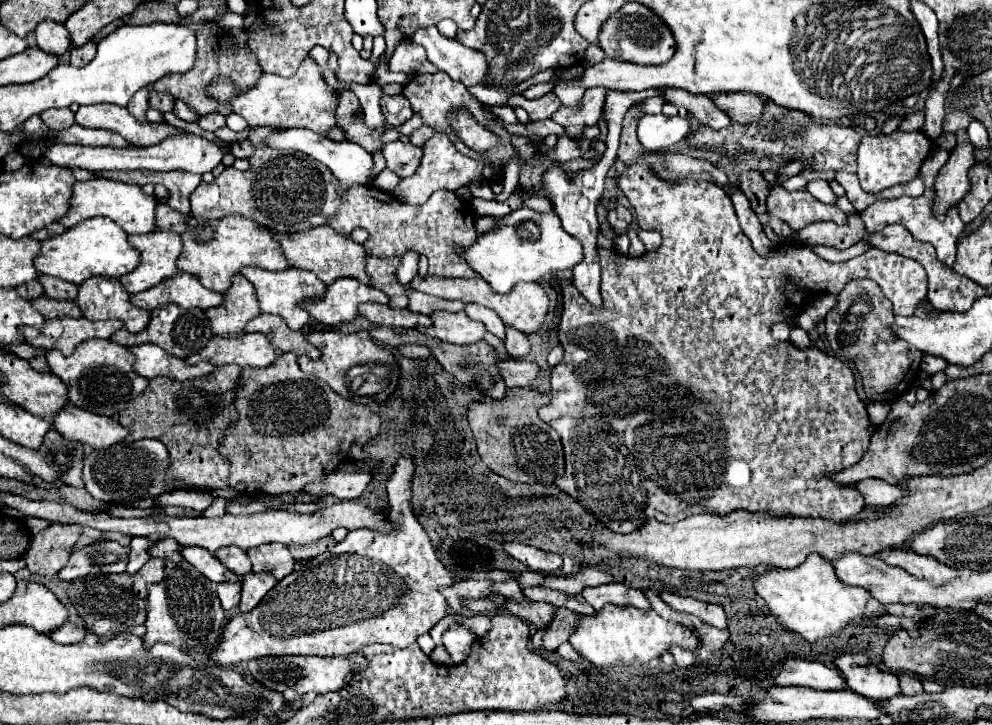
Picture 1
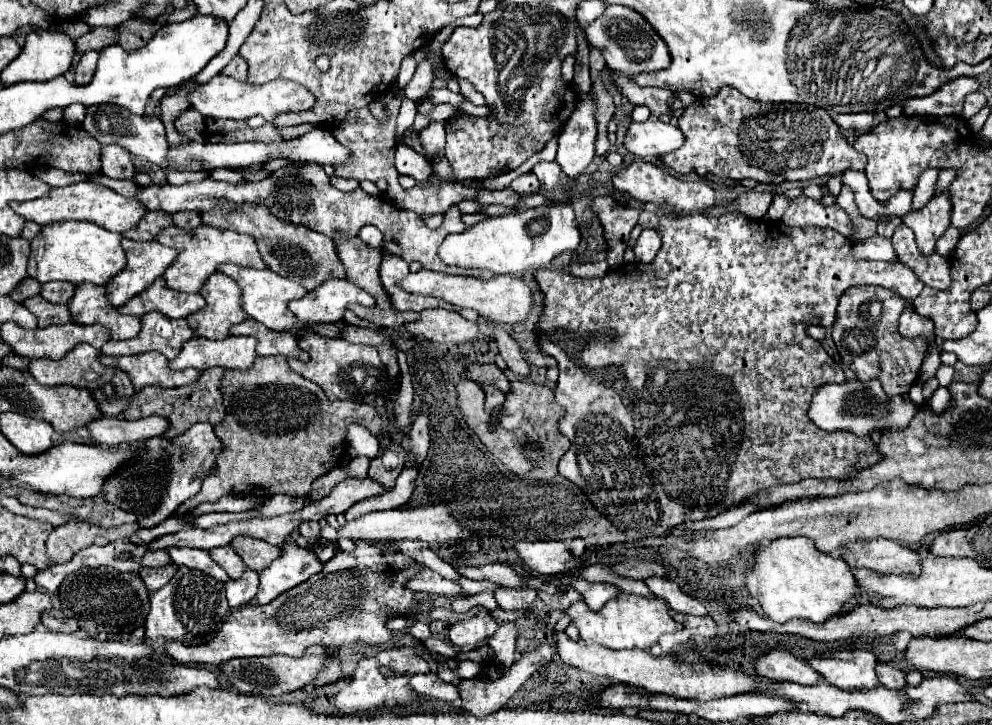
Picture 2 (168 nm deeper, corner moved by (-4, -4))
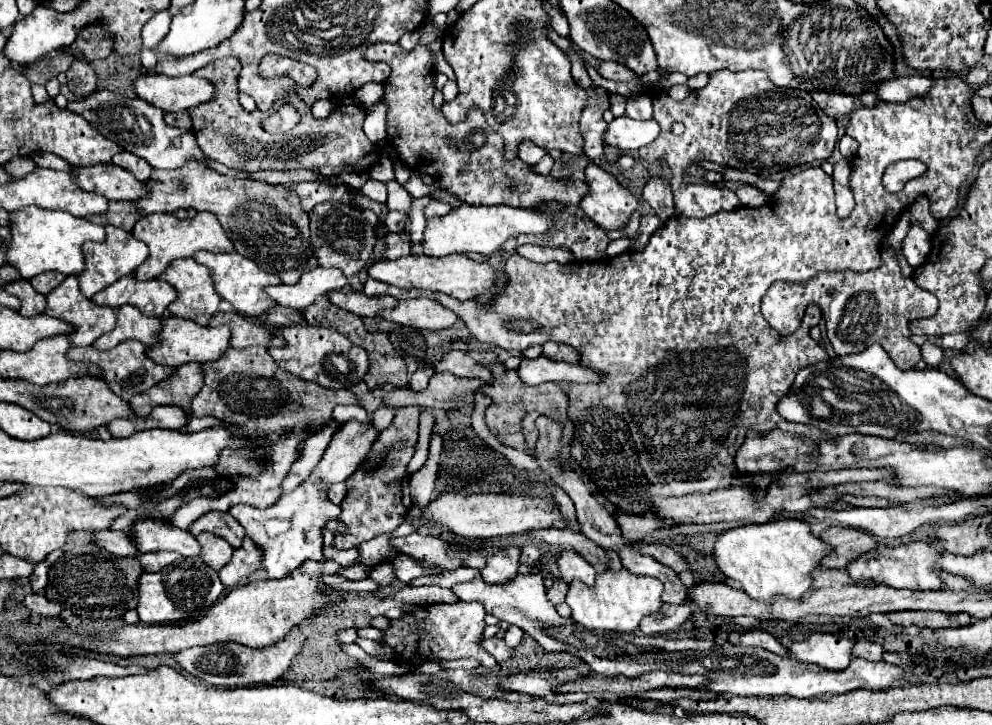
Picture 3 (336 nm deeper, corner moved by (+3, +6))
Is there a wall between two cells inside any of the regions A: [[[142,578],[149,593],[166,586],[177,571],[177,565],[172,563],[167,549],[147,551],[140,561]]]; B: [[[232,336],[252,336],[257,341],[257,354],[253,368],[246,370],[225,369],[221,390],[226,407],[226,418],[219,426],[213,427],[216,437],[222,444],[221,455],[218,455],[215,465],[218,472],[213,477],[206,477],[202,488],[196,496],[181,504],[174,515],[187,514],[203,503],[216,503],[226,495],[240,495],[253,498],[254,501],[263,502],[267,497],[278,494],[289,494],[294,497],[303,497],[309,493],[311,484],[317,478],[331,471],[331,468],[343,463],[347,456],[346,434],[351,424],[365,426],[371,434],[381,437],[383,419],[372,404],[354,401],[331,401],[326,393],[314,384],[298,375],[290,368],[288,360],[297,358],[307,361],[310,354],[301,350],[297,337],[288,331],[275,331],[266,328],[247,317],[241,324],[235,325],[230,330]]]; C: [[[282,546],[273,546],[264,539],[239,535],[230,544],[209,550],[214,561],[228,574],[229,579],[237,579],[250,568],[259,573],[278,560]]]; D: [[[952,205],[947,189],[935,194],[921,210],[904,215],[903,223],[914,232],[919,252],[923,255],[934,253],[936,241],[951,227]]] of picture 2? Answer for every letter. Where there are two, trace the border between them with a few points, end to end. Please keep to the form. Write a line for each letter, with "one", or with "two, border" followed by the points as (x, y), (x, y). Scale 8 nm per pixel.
A: two, border (171, 563), (156, 567), (141, 567)
B: two, border (259, 357), (282, 354), (289, 358)
C: two, border (230, 544), (238, 556), (247, 567)
D: one

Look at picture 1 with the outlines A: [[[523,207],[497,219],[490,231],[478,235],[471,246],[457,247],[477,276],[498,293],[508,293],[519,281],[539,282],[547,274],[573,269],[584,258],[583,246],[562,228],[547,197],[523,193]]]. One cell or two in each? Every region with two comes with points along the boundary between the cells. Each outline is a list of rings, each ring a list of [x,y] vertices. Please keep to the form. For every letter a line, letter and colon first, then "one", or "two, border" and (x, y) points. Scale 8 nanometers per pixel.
A: two, border (523, 207), (529, 207), (541, 213), (548, 211), (552, 213)

